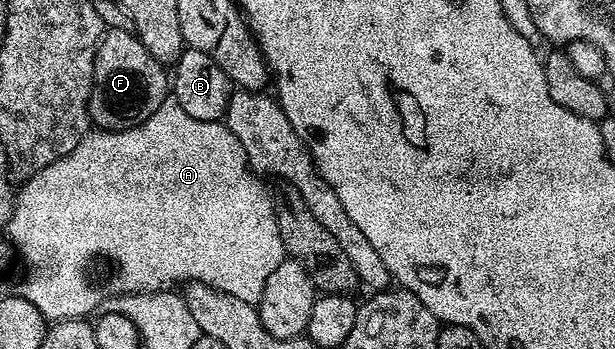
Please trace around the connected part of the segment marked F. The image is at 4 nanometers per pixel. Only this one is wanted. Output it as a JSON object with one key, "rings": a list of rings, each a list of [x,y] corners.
{"rings":[[[104,30],[95,54],[93,89],[87,102],[87,112],[91,114],[92,124],[104,131],[124,131],[141,125],[149,117],[153,117],[153,113],[157,113],[159,106],[169,98],[169,75],[163,71],[166,71],[164,64],[156,61],[149,53],[149,49],[141,45],[134,31]]]}

